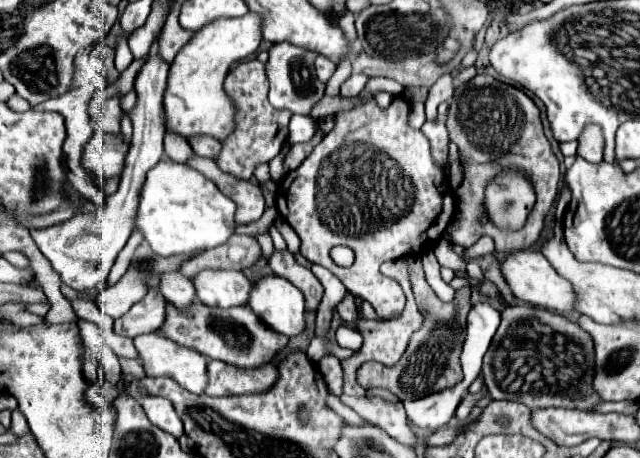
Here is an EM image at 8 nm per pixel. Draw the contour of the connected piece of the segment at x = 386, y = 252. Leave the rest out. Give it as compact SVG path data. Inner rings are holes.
M395 97L387 109L379 109L375 101L367 101L365 105L355 107L347 113L337 113L335 129L323 137L323 141L297 169L285 175L275 193L280 213L285 214L286 222L300 238L300 253L310 262L327 267L335 277L339 277L339 281L347 287L351 295L369 301L379 317L387 317L393 311L401 311L405 305L401 285L395 279L385 277L379 267L385 261L427 251L431 247L431 237L433 243L437 243L437 239L445 233L447 225L455 215L455 199L445 169L433 161L429 139L421 131L415 131L407 125L407 113L409 103L403 97ZM335 245L347 245L355 251L355 263L349 269L337 267L331 261L329 251Z

